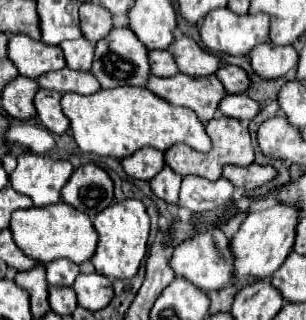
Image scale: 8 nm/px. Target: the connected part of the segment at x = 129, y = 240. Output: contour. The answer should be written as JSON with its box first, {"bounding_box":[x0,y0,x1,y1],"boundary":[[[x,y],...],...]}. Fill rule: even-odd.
{"bounding_box":[91,200,149,278],"boundary":[[[123,200],[111,204],[107,210],[97,214],[93,226],[99,234],[99,244],[95,254],[91,256],[91,264],[95,272],[107,278],[133,278],[139,270],[139,264],[147,252],[149,238],[149,216],[141,200]]]}

